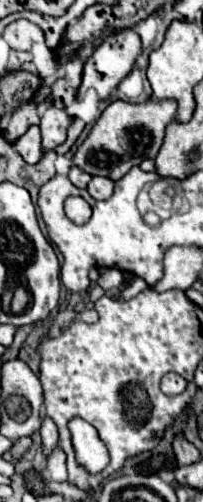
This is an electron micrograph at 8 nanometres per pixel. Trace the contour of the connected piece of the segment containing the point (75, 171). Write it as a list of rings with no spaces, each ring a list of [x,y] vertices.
[[[71,166],[71,170],[69,170],[69,180],[71,180],[77,188],[85,188],[85,186],[89,184],[89,180],[91,180],[91,174],[87,174],[85,170],[81,170],[79,166]]]

